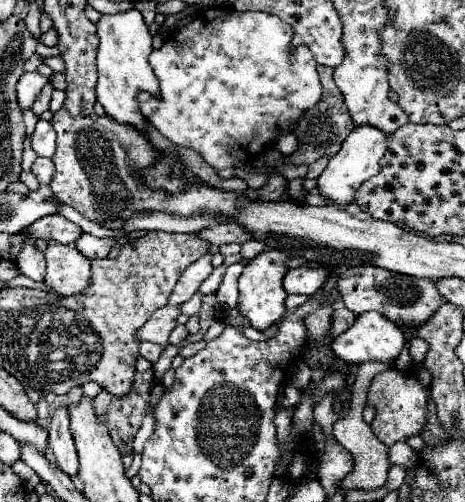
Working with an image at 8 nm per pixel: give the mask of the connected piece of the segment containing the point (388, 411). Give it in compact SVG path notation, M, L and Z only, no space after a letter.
M391 367L375 375L369 387L367 401L377 409L373 419L373 433L381 443L387 447L397 441L407 441L413 435L421 435L427 425L427 401L429 401L429 387L423 387L417 377Z

